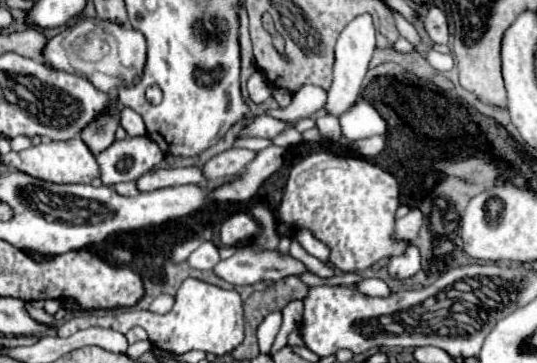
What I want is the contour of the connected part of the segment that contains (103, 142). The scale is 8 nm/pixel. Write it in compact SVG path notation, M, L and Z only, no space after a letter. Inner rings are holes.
M116 102L116 110L112 114L100 116L96 122L92 122L82 130L82 140L94 154L98 154L114 142L114 132L118 126L120 124L118 124L118 102Z

